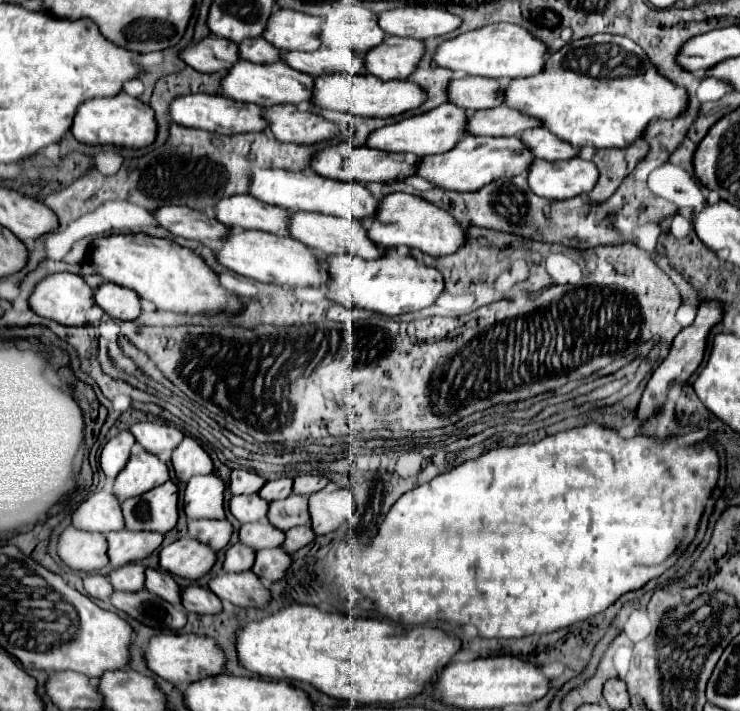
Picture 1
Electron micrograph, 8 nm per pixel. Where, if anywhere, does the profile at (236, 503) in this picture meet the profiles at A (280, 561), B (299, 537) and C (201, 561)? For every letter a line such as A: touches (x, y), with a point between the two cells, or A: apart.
A: apart
B: apart
C: apart

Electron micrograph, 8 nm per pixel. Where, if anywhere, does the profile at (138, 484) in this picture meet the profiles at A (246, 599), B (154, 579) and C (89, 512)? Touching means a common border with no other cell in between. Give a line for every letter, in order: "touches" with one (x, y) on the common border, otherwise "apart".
A: apart
B: apart
C: touches (114, 494)

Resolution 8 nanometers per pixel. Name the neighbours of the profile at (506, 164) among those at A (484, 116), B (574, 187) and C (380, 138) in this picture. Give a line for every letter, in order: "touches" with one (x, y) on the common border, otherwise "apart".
A: touches (493, 136)
B: touches (530, 164)
C: touches (446, 150)

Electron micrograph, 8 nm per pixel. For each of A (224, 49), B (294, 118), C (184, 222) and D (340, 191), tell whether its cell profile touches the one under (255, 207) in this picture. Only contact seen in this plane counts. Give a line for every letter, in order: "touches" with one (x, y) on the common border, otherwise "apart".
A: apart
B: apart
C: touches (220, 221)
D: touches (267, 203)

